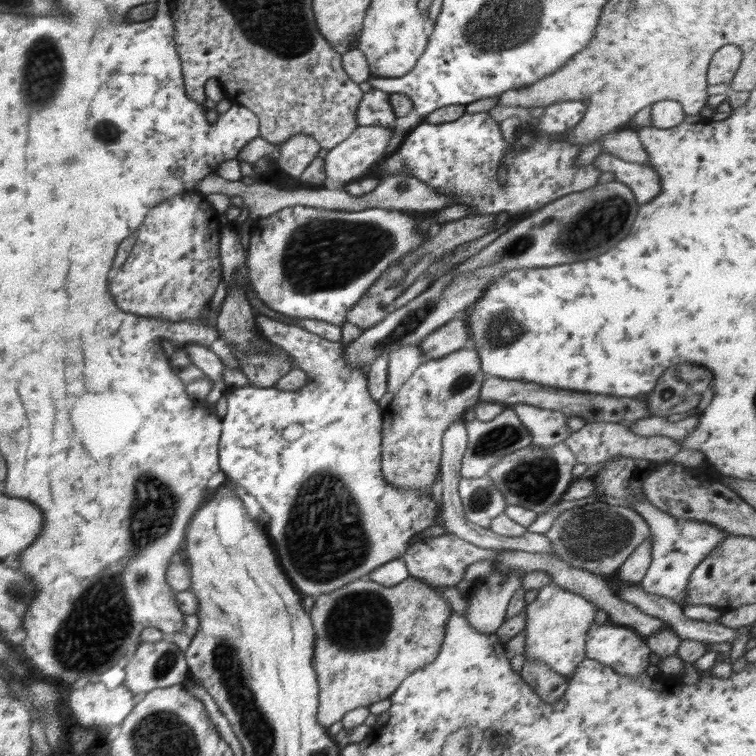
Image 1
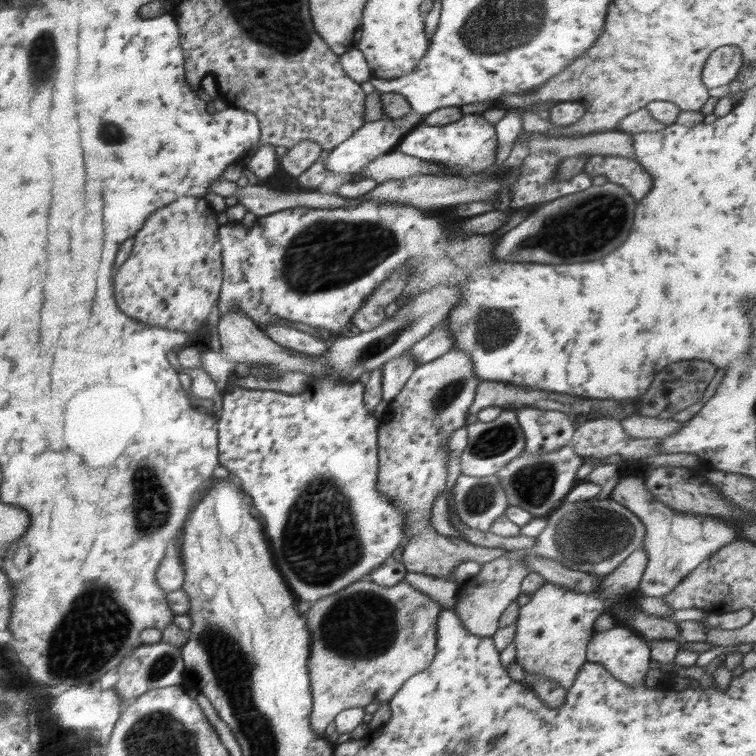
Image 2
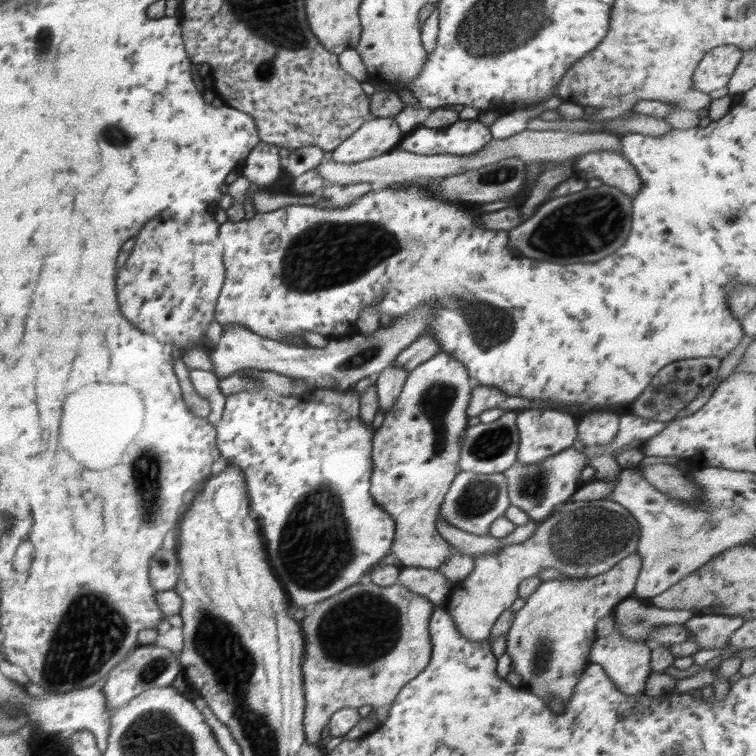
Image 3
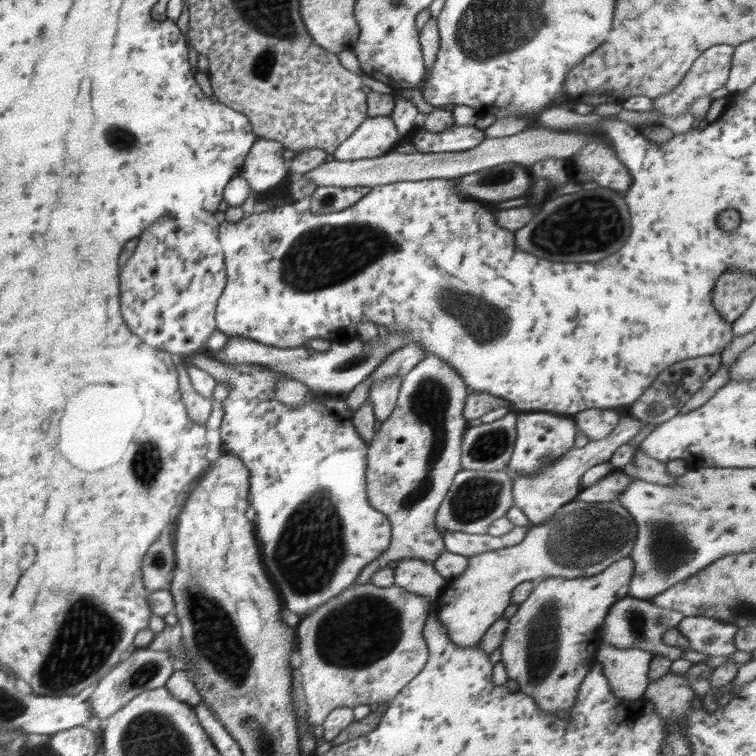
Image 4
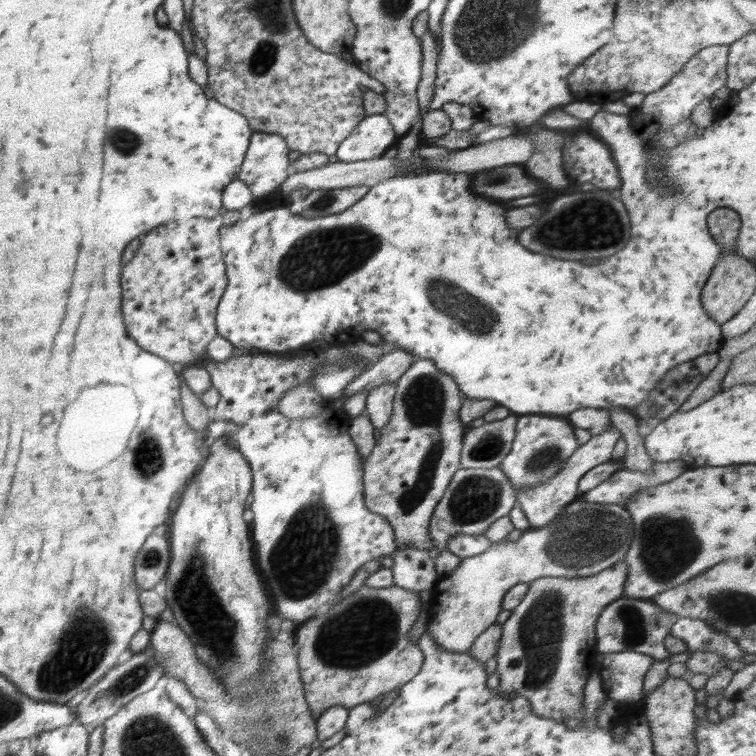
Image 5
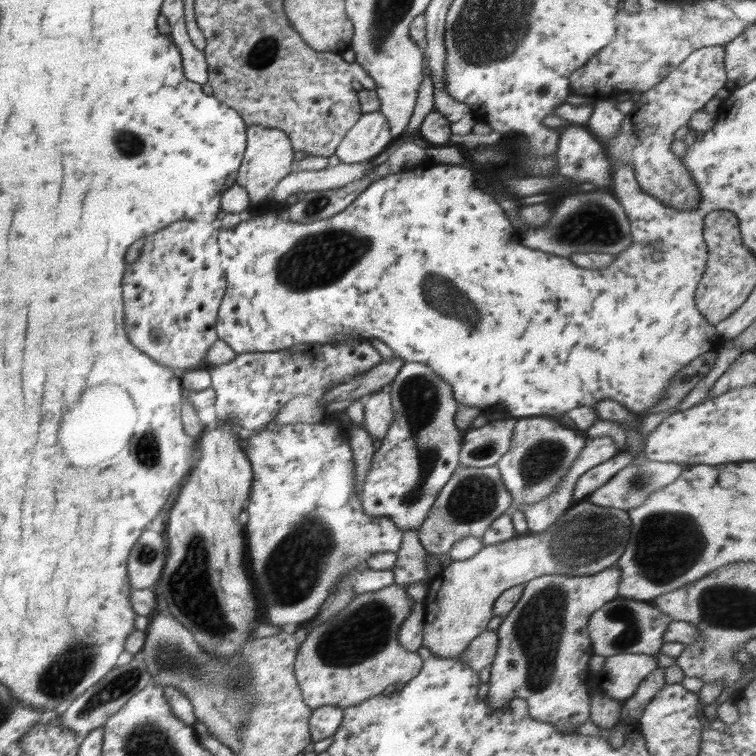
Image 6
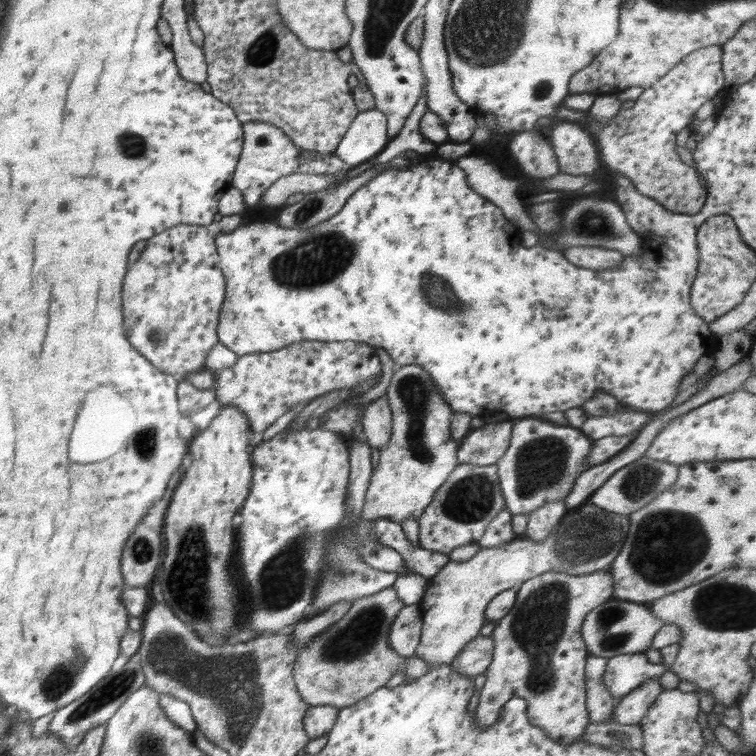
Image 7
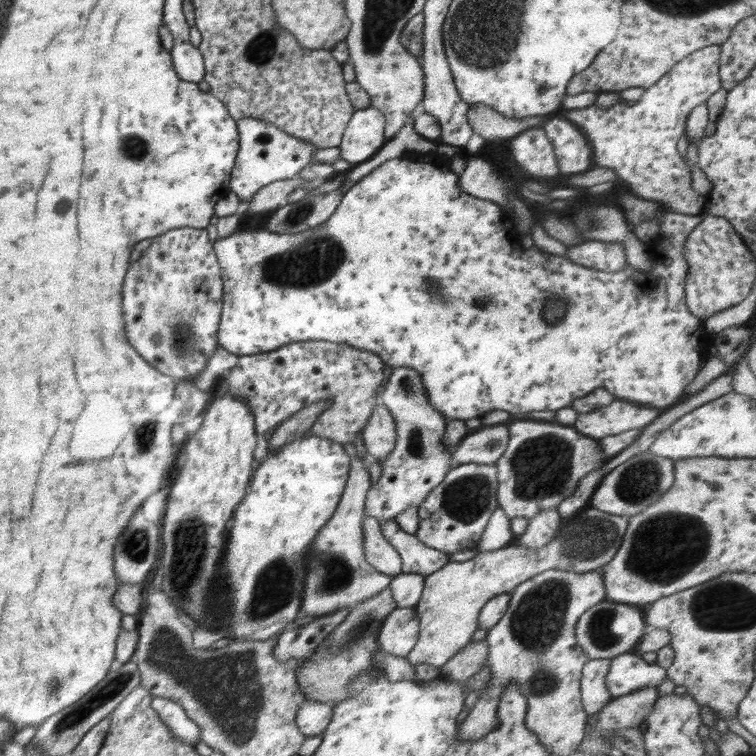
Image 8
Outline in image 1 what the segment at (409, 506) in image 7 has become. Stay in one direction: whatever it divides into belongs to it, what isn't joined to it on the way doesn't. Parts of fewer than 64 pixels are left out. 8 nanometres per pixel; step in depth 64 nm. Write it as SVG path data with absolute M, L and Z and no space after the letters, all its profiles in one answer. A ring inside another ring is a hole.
M472 347L456 350L438 359L425 360L400 387L385 411L386 426L382 427L381 471L383 479L394 488L411 488L431 492L440 471L442 436L448 427L477 404L479 392L487 376L480 371L478 353ZM456 535L418 538L400 558L406 563L410 576L421 579L430 586L461 586L464 572L470 564L479 560L495 560L497 549L485 549L466 542Z

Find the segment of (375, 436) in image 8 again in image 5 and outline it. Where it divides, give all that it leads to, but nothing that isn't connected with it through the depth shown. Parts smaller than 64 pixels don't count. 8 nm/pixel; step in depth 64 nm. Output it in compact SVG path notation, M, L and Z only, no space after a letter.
M396 383L380 385L367 393L365 411L376 430L381 430L390 422L395 394Z

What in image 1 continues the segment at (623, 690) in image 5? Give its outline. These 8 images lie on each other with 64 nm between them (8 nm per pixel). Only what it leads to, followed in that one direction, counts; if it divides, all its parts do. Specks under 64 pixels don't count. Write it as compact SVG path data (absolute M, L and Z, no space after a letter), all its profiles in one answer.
M593 622L585 639L585 656L611 666L618 674L638 676L650 665L646 639L632 628Z

